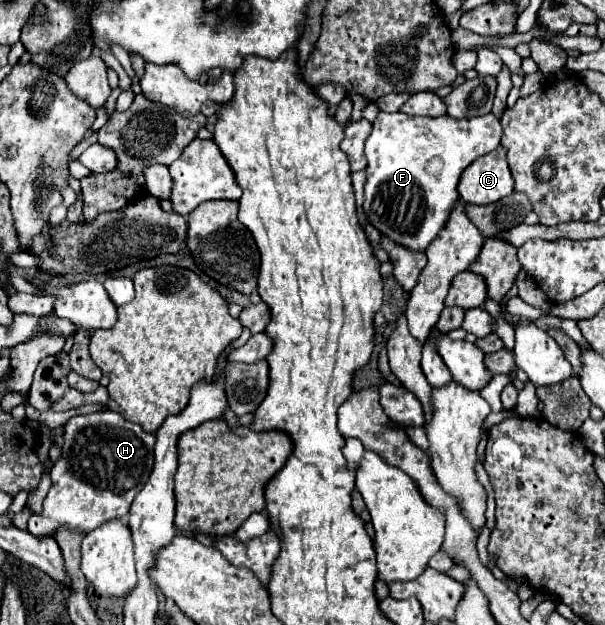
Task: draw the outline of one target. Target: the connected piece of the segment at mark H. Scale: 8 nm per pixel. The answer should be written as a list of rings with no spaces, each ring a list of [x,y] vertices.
[[[100,411],[90,415],[72,417],[64,427],[64,447],[62,457],[52,465],[50,477],[52,487],[44,499],[44,511],[40,515],[32,515],[28,521],[28,531],[32,535],[52,535],[58,527],[68,525],[70,529],[78,529],[82,533],[90,533],[108,519],[126,517],[134,497],[140,493],[140,487],[148,481],[148,475],[154,467],[154,445],[156,435],[144,431],[138,423],[126,421],[114,411]]]

